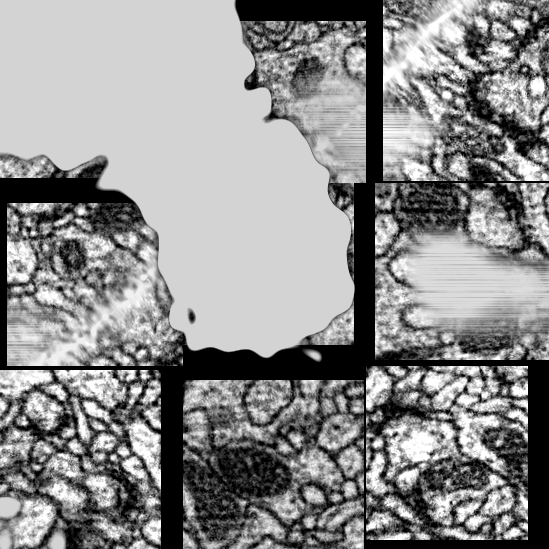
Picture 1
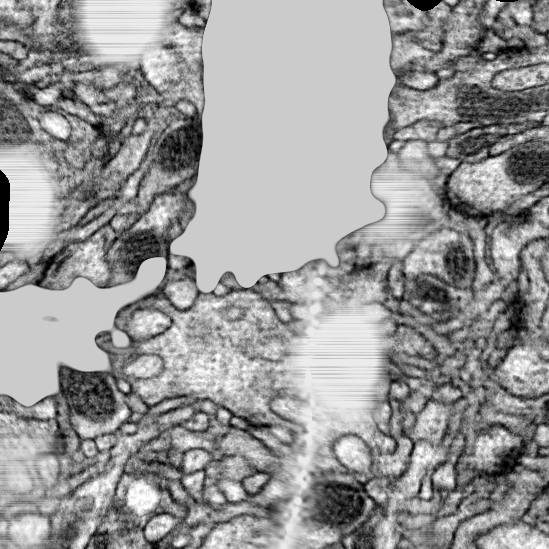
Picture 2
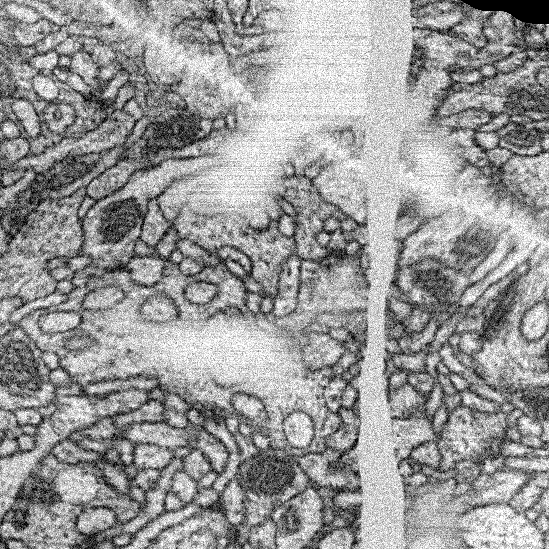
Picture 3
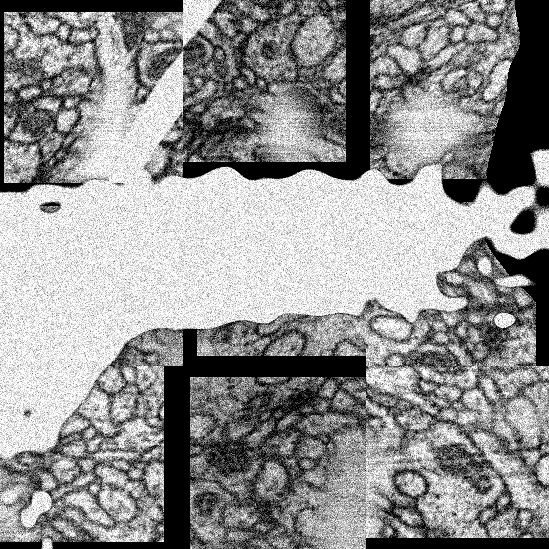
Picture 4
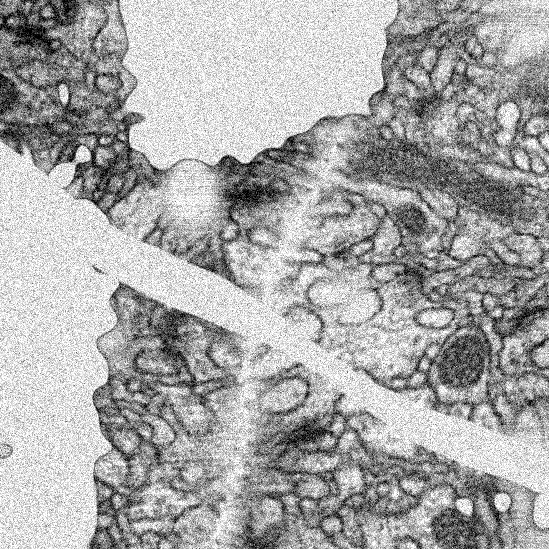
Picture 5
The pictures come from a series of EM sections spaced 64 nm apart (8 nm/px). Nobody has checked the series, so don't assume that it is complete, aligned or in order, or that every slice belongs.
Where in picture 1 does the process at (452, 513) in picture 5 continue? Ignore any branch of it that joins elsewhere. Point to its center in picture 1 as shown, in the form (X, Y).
(446, 481)

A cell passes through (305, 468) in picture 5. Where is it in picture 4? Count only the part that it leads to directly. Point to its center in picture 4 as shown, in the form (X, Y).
(315, 425)

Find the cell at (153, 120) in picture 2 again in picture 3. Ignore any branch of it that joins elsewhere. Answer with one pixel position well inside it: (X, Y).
(118, 125)

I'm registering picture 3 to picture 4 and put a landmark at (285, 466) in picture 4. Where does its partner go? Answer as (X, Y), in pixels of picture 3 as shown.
(226, 483)

